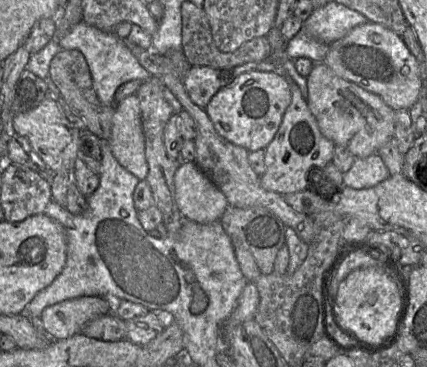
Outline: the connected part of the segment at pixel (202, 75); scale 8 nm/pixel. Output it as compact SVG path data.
M256 62L245 63L232 69L192 66L183 79L183 85L192 102L205 109L220 89L234 82L240 74L256 70L256 66Z

